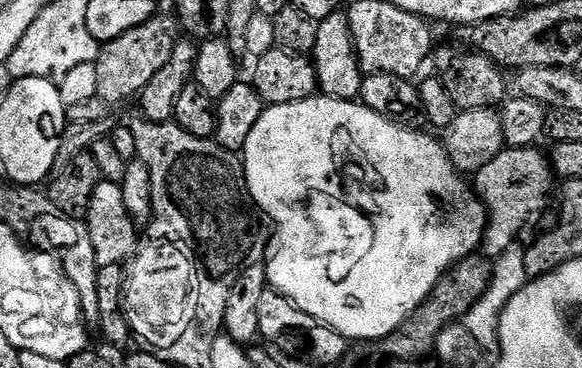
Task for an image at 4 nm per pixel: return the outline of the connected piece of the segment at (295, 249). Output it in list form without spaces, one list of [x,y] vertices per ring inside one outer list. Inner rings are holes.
[[[316,94],[309,100],[302,100],[301,102],[293,102],[292,104],[273,104],[264,107],[263,116],[257,122],[257,126],[253,126],[253,134],[249,134],[249,142],[245,142],[243,151],[241,153],[241,159],[243,161],[243,168],[247,171],[247,191],[251,194],[254,207],[259,208],[265,215],[269,216],[279,226],[279,240],[283,254],[288,258],[294,258],[294,256],[315,256],[315,260],[319,264],[303,264],[295,265],[293,272],[287,272],[283,276],[283,280],[279,281],[276,286],[274,283],[273,288],[276,288],[280,297],[286,298],[291,301],[295,307],[299,308],[305,314],[309,314],[314,320],[319,321],[321,324],[327,325],[333,332],[338,332],[340,336],[346,338],[348,341],[354,342],[354,340],[371,340],[371,342],[377,342],[381,338],[395,332],[398,328],[406,324],[411,315],[418,310],[419,307],[429,298],[432,290],[437,287],[438,282],[459,260],[465,259],[466,256],[474,253],[476,249],[482,245],[483,242],[483,229],[485,227],[485,213],[483,210],[483,204],[480,203],[478,196],[475,195],[474,187],[470,183],[465,181],[464,173],[460,172],[456,168],[455,164],[447,156],[447,149],[443,147],[442,143],[438,139],[435,140],[430,136],[432,133],[419,132],[423,130],[416,130],[411,126],[404,126],[401,124],[395,124],[391,120],[387,120],[381,114],[377,114],[373,110],[366,108],[362,102],[356,102],[354,100],[334,100],[328,96],[322,94]]]

